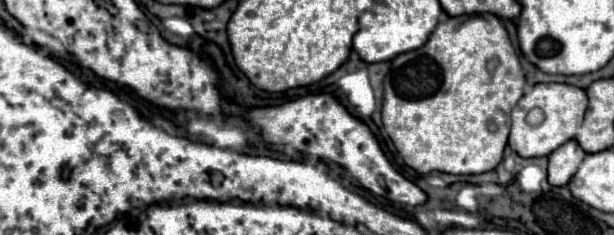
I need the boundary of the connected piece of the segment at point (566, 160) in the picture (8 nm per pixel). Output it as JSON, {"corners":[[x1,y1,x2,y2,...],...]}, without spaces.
{"corners":[[567,141,559,149,549,155,549,183,553,187,565,187,569,179,575,175,585,151,577,141]]}

